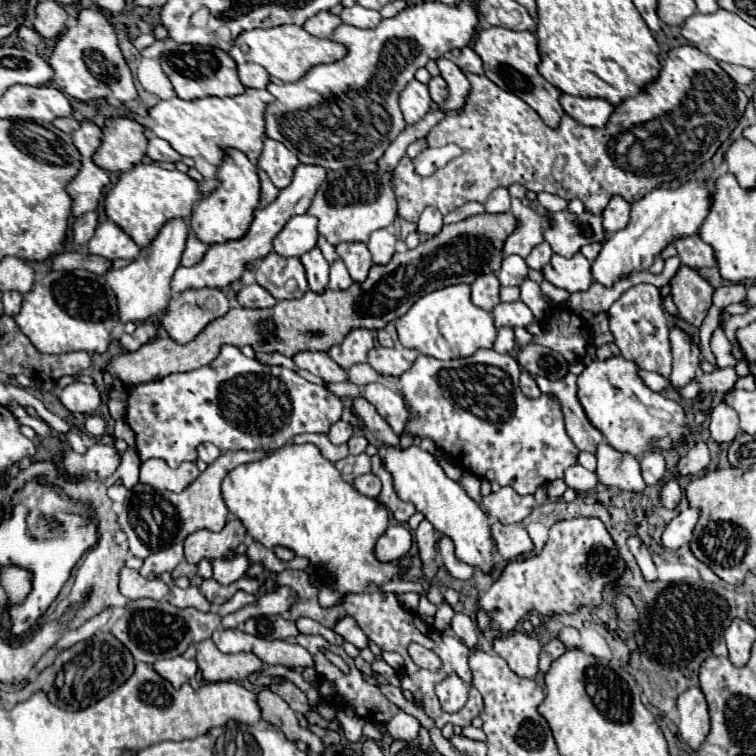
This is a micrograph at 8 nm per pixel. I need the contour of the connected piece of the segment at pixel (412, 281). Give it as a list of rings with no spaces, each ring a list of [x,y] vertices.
[[[484,212],[462,222],[444,226],[440,234],[418,244],[418,248],[406,250],[404,254],[394,254],[386,266],[372,266],[372,288],[368,294],[362,290],[360,284],[352,284],[348,290],[342,292],[326,290],[326,310],[322,304],[322,322],[318,322],[318,326],[312,326],[308,318],[296,318],[296,314],[290,314],[296,310],[296,302],[292,300],[280,300],[276,306],[264,310],[230,310],[228,314],[212,320],[188,344],[176,344],[172,338],[154,338],[134,352],[124,352],[112,358],[104,372],[110,372],[114,378],[120,378],[120,382],[124,382],[126,386],[136,386],[140,382],[152,382],[174,372],[188,372],[206,366],[216,358],[222,344],[232,344],[238,348],[248,344],[254,348],[254,352],[280,352],[288,358],[306,350],[328,350],[334,344],[340,344],[352,330],[386,328],[386,324],[404,316],[418,298],[432,290],[440,290],[444,286],[460,282],[472,284],[480,274],[498,272],[500,262],[504,258],[504,242],[508,234],[512,234],[514,226],[516,220],[510,212]]]

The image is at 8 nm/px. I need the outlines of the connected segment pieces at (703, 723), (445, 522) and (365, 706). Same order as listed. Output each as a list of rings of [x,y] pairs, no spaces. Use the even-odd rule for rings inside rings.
[[[692,686],[692,688],[684,690],[676,700],[676,708],[680,712],[678,730],[680,730],[682,740],[692,750],[698,750],[702,740],[710,732],[708,706],[706,706],[706,698],[704,698],[700,686]]]
[[[384,446],[380,448],[378,454],[384,460],[384,468],[394,478],[396,494],[406,502],[412,502],[416,510],[422,512],[424,518],[434,526],[434,530],[446,534],[454,542],[456,556],[462,562],[478,568],[484,574],[492,574],[496,566],[496,560],[494,560],[496,546],[492,542],[488,516],[460,488],[460,484],[456,484],[444,474],[444,470],[436,464],[434,456],[420,450],[418,446],[410,446],[408,450],[400,450],[398,446]]]
[[[298,634],[296,638],[288,638],[288,642],[300,644],[302,648],[306,648],[306,650],[314,656],[318,676],[320,676],[320,678],[330,678],[330,680],[334,680],[334,682],[336,682],[336,694],[344,696],[344,704],[352,706],[354,712],[356,712],[360,718],[364,718],[364,720],[368,720],[368,722],[382,722],[382,724],[386,724],[386,722],[398,712],[398,708],[396,708],[394,704],[390,704],[390,702],[382,696],[382,692],[380,692],[380,688],[378,688],[376,684],[368,684],[368,682],[364,680],[362,672],[355,666],[354,659],[348,656],[341,646],[328,644],[328,642],[326,642],[324,638],[320,638],[320,636],[306,636],[306,634]],[[320,646],[326,646],[326,648],[330,648],[332,652],[336,652],[336,654],[344,658],[347,665],[350,666],[349,672],[346,674],[340,672],[340,670],[338,670],[338,668],[336,668],[322,652],[320,652]]]

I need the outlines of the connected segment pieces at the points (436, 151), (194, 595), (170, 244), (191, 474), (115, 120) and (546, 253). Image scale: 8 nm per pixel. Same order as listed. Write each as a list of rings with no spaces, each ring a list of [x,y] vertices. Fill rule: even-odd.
[[[446,144],[446,146],[440,146],[440,148],[426,148],[416,158],[412,158],[412,164],[414,164],[416,174],[430,176],[438,168],[446,166],[452,158],[456,158],[460,154],[462,154],[462,150],[456,144]]]
[[[172,586],[170,588],[170,594],[168,594],[168,602],[178,606],[178,608],[198,608],[200,612],[208,612],[210,610],[210,604],[208,600],[200,594],[198,588],[194,586],[188,586],[188,588],[178,588],[178,586]]]
[[[170,220],[158,236],[140,250],[140,256],[124,266],[124,268],[112,268],[106,272],[106,280],[112,286],[116,298],[118,298],[118,310],[120,310],[120,322],[144,322],[150,316],[158,316],[166,310],[172,292],[170,292],[170,278],[174,270],[180,264],[180,256],[184,252],[186,244],[186,222],[184,220]]]
[[[152,458],[142,462],[140,466],[142,484],[148,484],[156,490],[170,490],[170,492],[182,492],[198,478],[198,474],[200,470],[196,468],[196,462],[184,462],[180,468],[170,468],[164,460]]]
[[[112,116],[102,128],[102,144],[94,156],[96,164],[108,172],[124,172],[146,154],[146,128],[128,116]]]
[[[542,242],[540,246],[536,246],[536,248],[526,256],[526,264],[528,264],[528,268],[532,268],[532,270],[542,270],[542,268],[550,262],[550,256],[552,256],[552,248],[548,246],[548,242]]]

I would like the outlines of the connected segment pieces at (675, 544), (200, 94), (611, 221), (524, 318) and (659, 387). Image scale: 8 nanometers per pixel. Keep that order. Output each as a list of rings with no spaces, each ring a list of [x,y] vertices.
[[[684,508],[664,530],[662,544],[670,550],[678,550],[680,546],[688,546],[692,540],[692,530],[698,522],[700,510],[696,508]]]
[[[172,44],[172,48],[162,54],[162,70],[172,82],[176,94],[182,100],[196,100],[196,98],[208,98],[208,96],[238,96],[246,88],[242,86],[236,62],[220,48],[204,48],[204,46],[192,46],[192,44]]]
[[[614,196],[602,212],[602,224],[606,232],[616,232],[628,226],[630,222],[630,202],[620,196]]]
[[[520,300],[512,302],[512,304],[498,304],[492,310],[492,316],[494,316],[494,324],[498,328],[502,328],[502,326],[510,326],[510,328],[522,326],[522,328],[526,328],[534,322],[532,310]]]
[[[642,370],[640,376],[642,376],[644,384],[646,384],[648,388],[652,388],[654,392],[664,392],[664,390],[668,390],[668,386],[670,386],[668,380],[666,380],[664,376],[656,374],[656,372],[646,372],[646,370]]]

